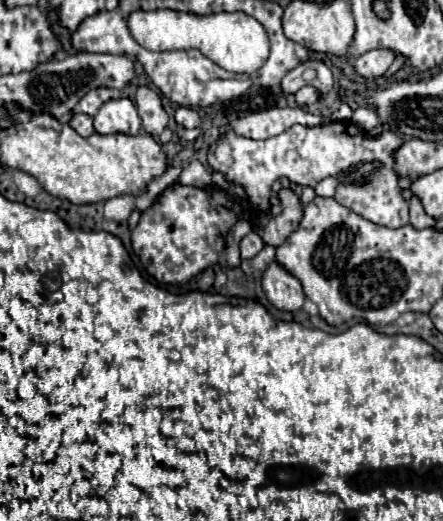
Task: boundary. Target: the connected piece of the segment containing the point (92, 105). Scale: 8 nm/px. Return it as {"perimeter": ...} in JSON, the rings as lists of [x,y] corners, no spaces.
{"perimeter":[[[96,88],[96,90],[90,90],[90,92],[76,104],[74,112],[76,112],[76,114],[96,116],[96,110],[98,110],[104,102],[112,100],[112,96],[114,96],[114,94],[112,94],[110,88]]]}

